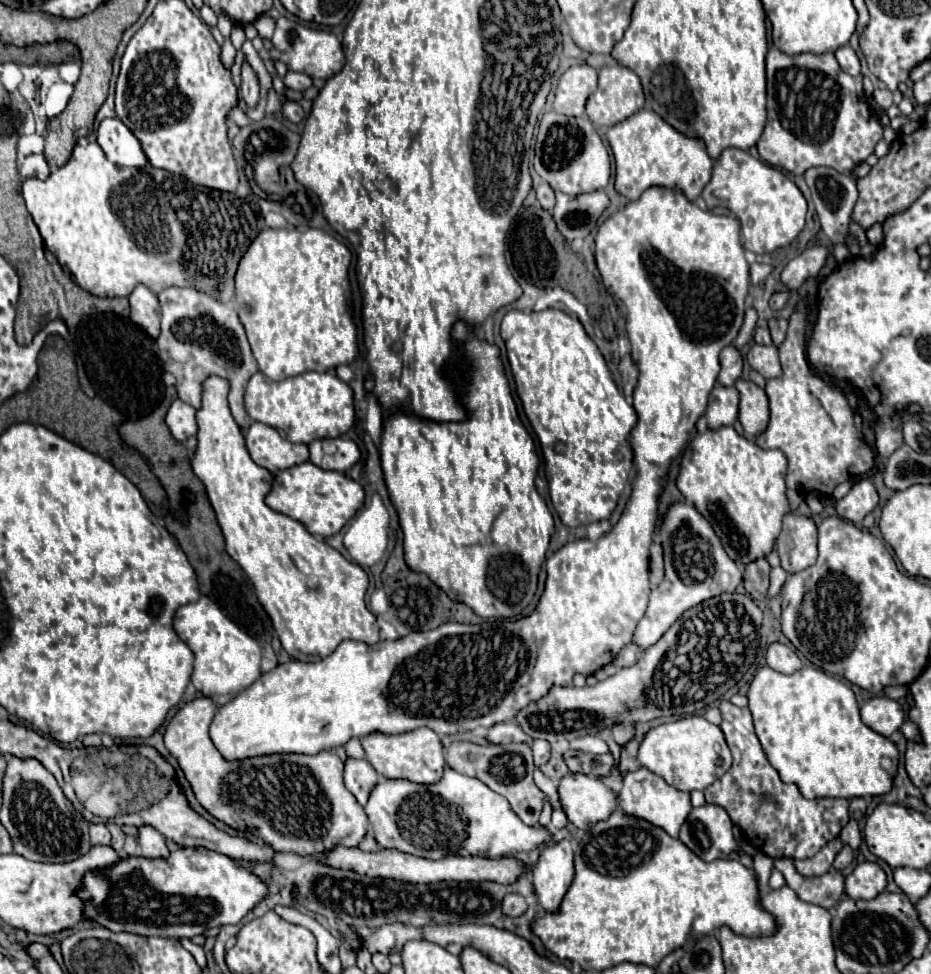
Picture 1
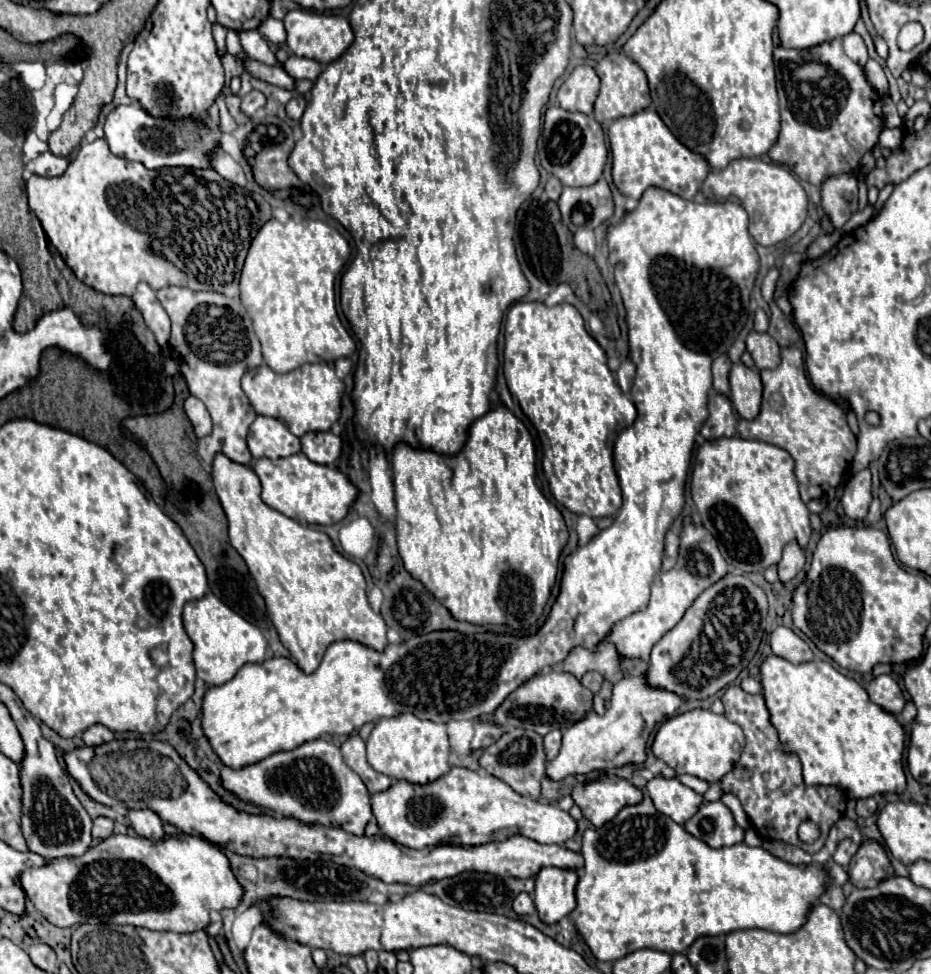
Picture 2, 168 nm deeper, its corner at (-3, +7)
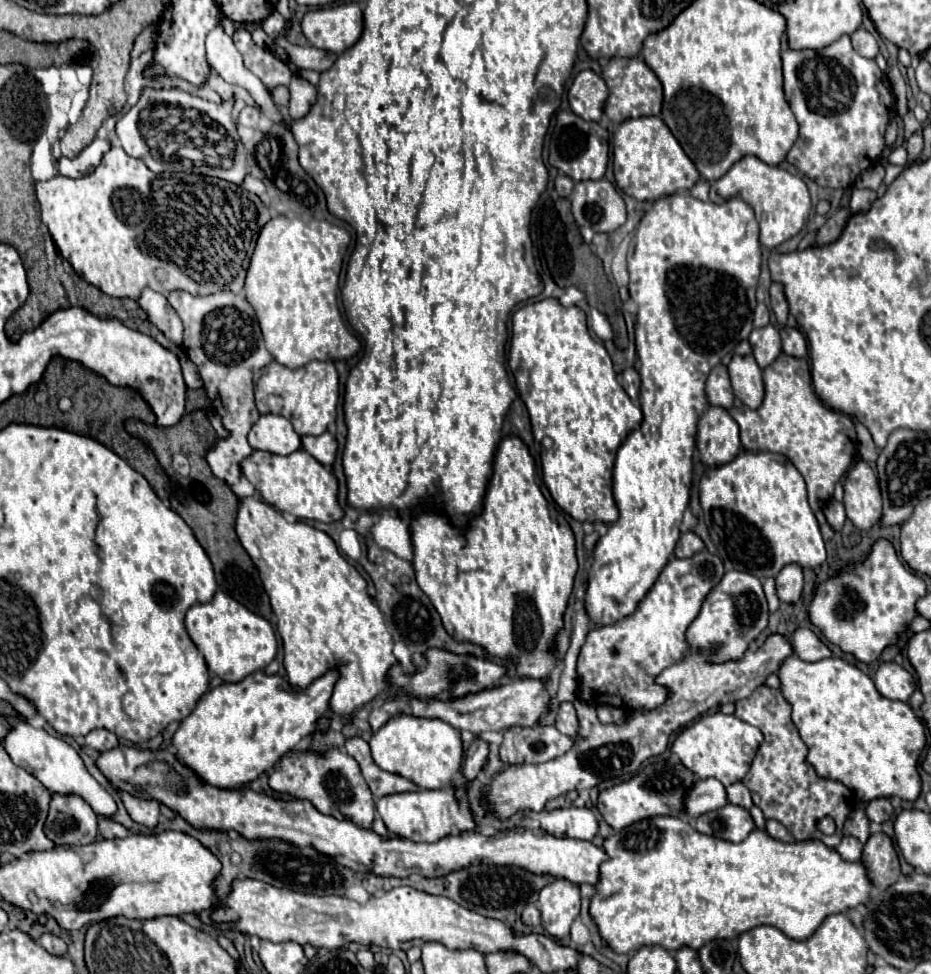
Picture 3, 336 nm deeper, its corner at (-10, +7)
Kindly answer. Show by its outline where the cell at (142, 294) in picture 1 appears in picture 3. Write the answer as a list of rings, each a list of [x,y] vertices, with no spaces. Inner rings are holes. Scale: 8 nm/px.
[[[145,287],[139,297],[139,305],[145,309],[149,321],[175,345],[181,345],[183,341],[183,323],[165,299],[165,295],[153,291],[151,287]]]

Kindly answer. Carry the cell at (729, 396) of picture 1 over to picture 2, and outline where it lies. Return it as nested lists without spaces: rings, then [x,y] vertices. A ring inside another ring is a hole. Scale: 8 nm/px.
[[[710,391],[710,395],[708,395],[708,419],[704,421],[700,435],[706,441],[716,441],[722,437],[736,435],[736,417],[734,417],[732,403],[728,397]]]

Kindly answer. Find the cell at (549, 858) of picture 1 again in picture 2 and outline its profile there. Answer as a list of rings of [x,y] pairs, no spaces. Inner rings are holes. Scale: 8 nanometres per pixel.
[[[556,867],[540,869],[536,877],[534,905],[542,923],[554,925],[574,911],[576,883],[578,873],[574,869],[556,869]]]

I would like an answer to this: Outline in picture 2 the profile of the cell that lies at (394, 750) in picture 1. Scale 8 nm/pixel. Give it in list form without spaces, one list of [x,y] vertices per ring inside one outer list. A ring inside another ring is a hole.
[[[402,713],[396,717],[380,719],[376,727],[372,729],[368,741],[366,741],[366,751],[368,751],[368,763],[398,781],[408,781],[416,785],[432,783],[444,773],[448,773],[448,735],[444,723],[434,723],[434,721],[422,721],[412,713]]]

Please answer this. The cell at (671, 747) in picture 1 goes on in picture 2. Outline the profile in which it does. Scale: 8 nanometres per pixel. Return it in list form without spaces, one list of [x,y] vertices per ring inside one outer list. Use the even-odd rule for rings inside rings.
[[[694,709],[668,719],[662,723],[652,743],[652,753],[670,765],[676,773],[688,773],[706,783],[718,783],[738,763],[742,749],[742,729],[736,723],[728,721],[724,715],[716,715],[704,709]]]

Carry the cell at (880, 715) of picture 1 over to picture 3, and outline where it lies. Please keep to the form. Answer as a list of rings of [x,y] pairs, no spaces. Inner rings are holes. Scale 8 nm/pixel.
[[[883,663],[875,673],[875,687],[887,699],[907,701],[915,691],[913,677],[897,663]]]

